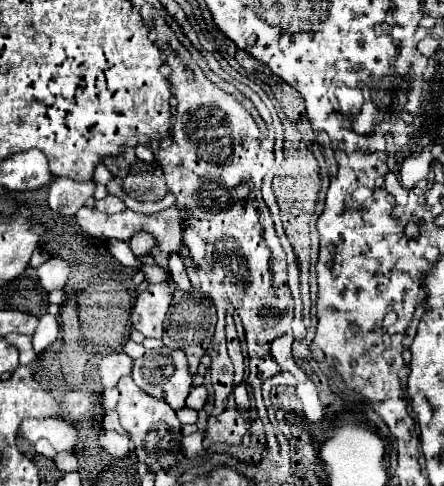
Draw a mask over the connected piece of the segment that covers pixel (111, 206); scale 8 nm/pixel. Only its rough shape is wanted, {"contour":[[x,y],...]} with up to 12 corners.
{"contour":[[114,194],[96,200],[94,208],[106,214],[118,214],[126,210],[122,198]]}

